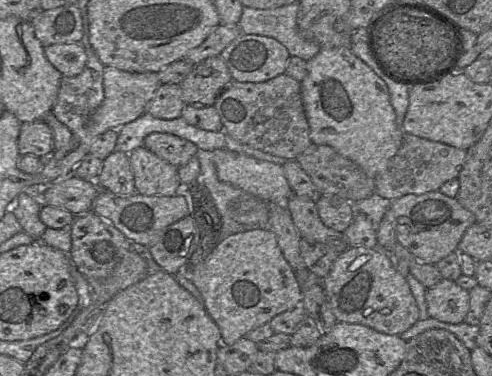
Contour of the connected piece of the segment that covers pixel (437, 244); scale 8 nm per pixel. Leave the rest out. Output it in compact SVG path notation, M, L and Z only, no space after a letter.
M439 191L421 195L404 195L391 201L389 211L396 241L418 261L425 264L436 265L444 257L457 251L457 246L465 231L476 223L474 215L455 197L448 197Z

